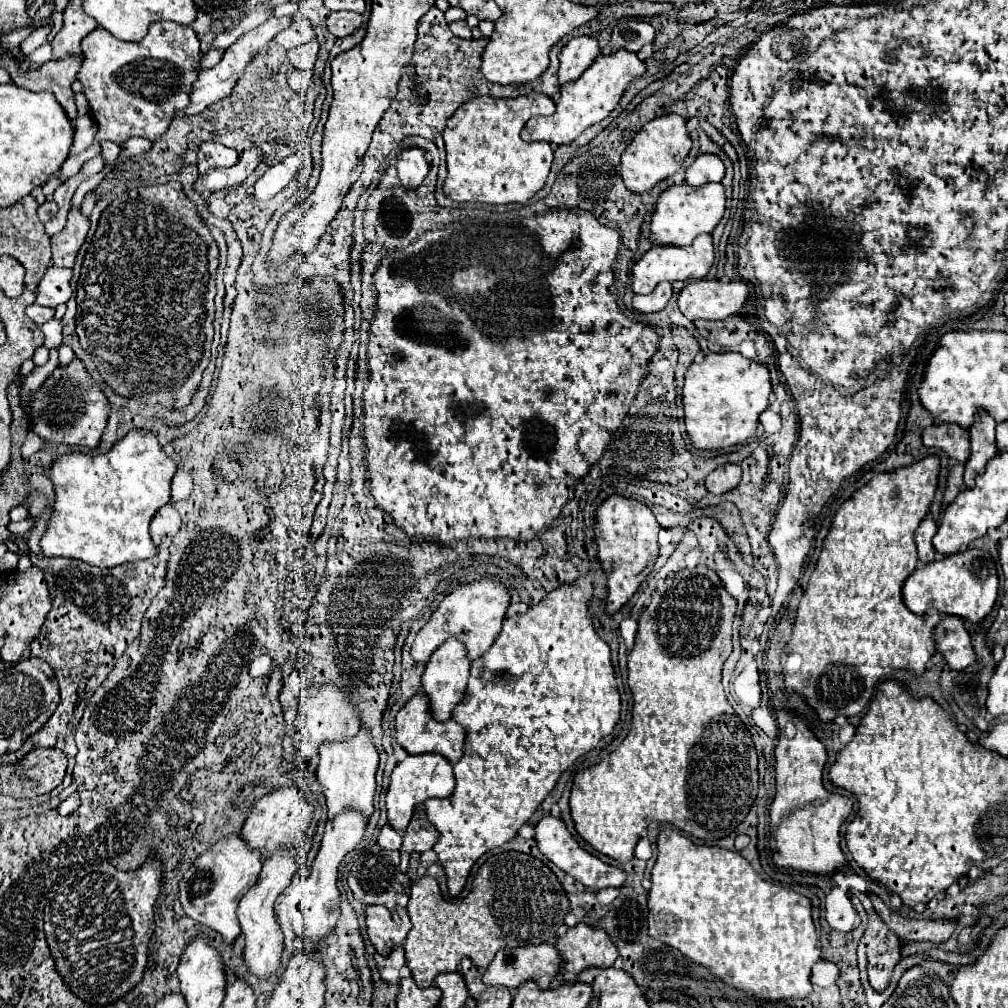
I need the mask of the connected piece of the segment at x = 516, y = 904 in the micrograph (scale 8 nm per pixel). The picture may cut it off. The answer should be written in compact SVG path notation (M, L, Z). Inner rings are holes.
M517 851L491 855L479 867L473 879L473 889L463 899L443 899L437 881L433 877L421 877L411 885L411 895L407 903L407 913L413 923L403 945L407 967L411 969L413 981L421 989L431 987L439 973L457 971L463 957L469 957L477 969L481 967L485 969L493 961L495 953L503 947L539 945L553 941L557 929L563 925L563 917L567 915L567 911L569 911L567 895L557 877L551 873L551 869L539 859Z

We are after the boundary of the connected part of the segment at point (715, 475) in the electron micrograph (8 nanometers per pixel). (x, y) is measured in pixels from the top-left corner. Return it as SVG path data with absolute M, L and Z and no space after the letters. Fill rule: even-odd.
M727 463L723 467L717 467L715 471L711 471L707 475L707 481L705 481L705 487L709 493L715 493L715 495L721 495L721 493L727 493L731 489L735 489L741 481L741 467L739 465L733 465L733 463Z

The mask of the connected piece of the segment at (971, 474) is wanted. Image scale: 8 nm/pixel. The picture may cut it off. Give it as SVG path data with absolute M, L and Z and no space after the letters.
M981 413L975 421L975 425L969 429L969 439L971 439L971 455L969 461L965 463L965 475L963 481L971 489L975 483L975 477L985 471L987 463L997 455L997 445L995 445L995 421Z

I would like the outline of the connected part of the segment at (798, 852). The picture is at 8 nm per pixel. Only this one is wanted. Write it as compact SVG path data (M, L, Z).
M787 711L777 713L779 741L775 747L775 799L769 809L769 825L773 825L775 847L773 861L777 867L791 867L797 871L809 871L817 875L829 875L841 871L847 859L839 847L841 825L851 815L853 803L843 795L831 795L825 791L821 777L827 761L823 743L809 731L803 719L789 715Z

